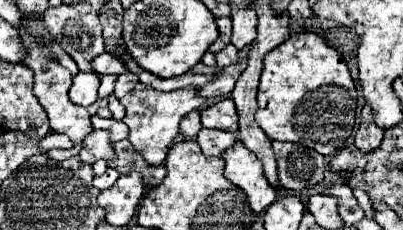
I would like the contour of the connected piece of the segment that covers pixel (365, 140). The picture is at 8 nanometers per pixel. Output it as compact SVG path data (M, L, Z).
M365 105L361 111L361 125L355 135L355 147L363 153L371 153L371 151L379 149L381 141L383 141L383 131L379 127L375 127L371 107Z

